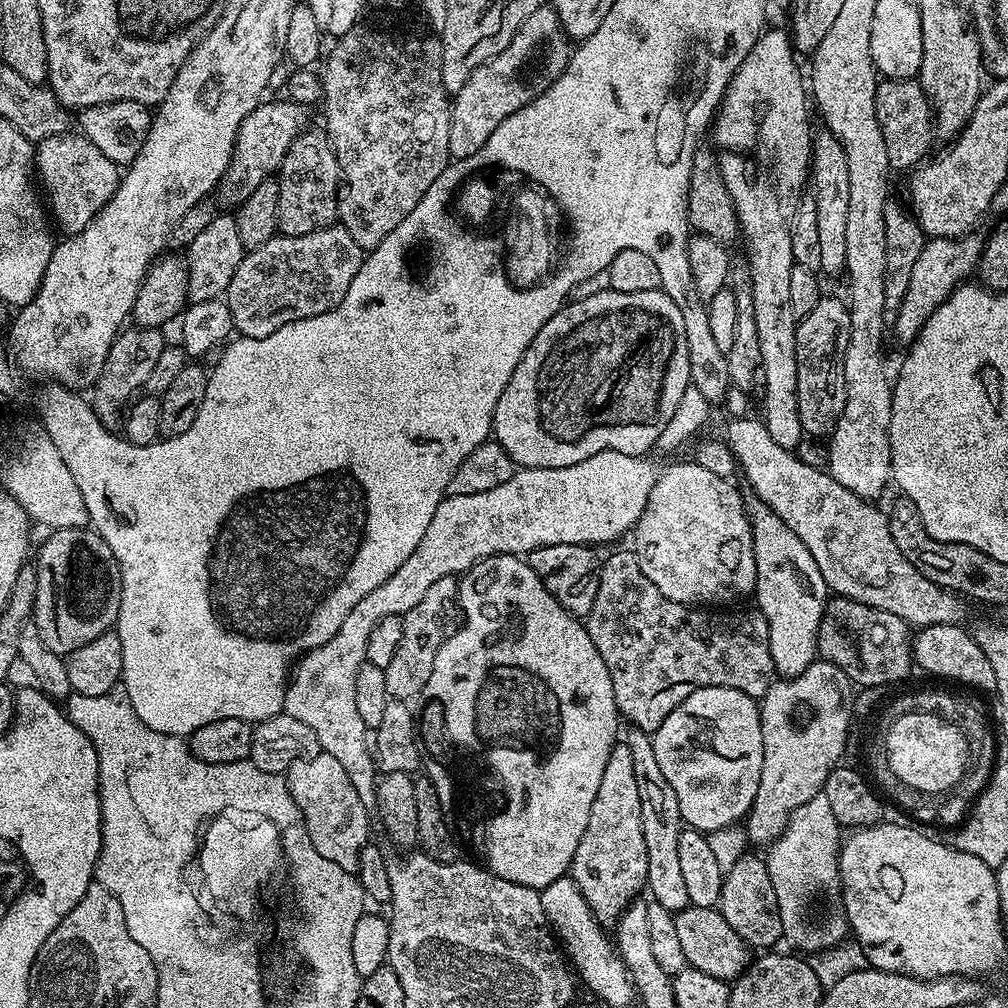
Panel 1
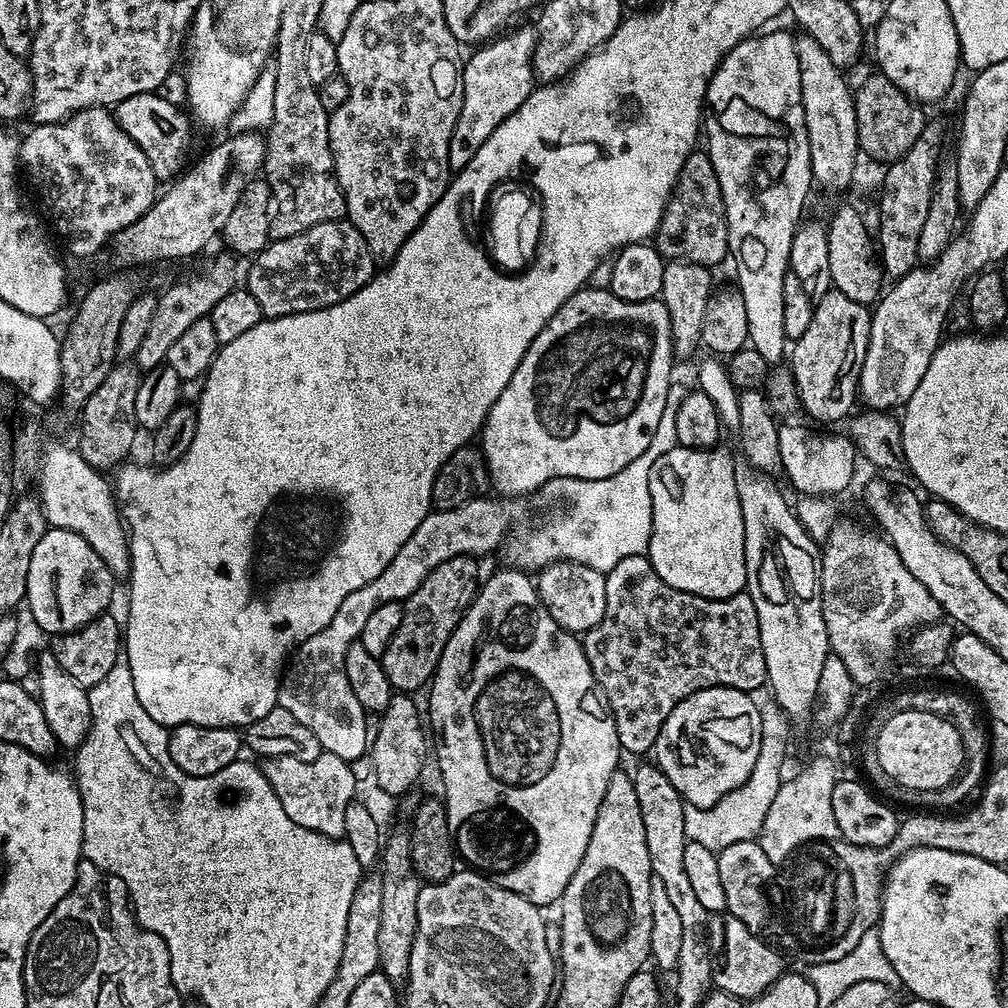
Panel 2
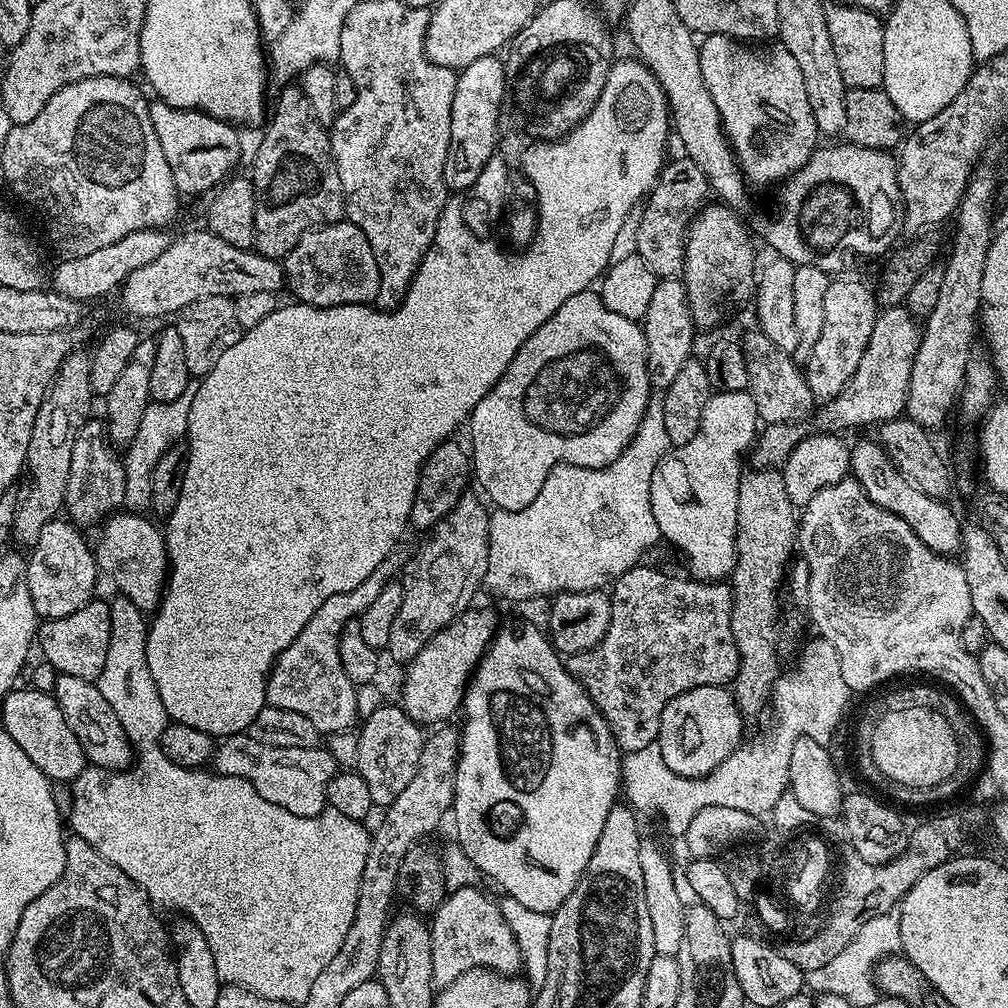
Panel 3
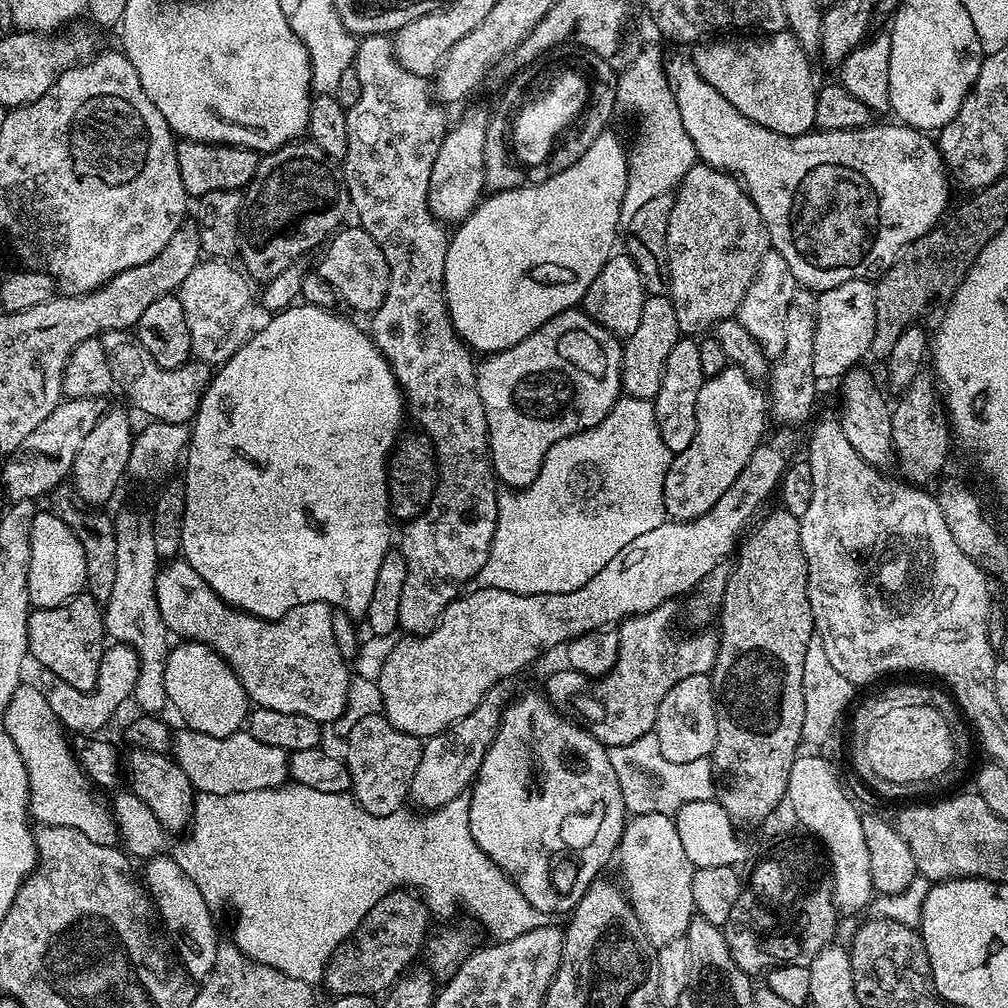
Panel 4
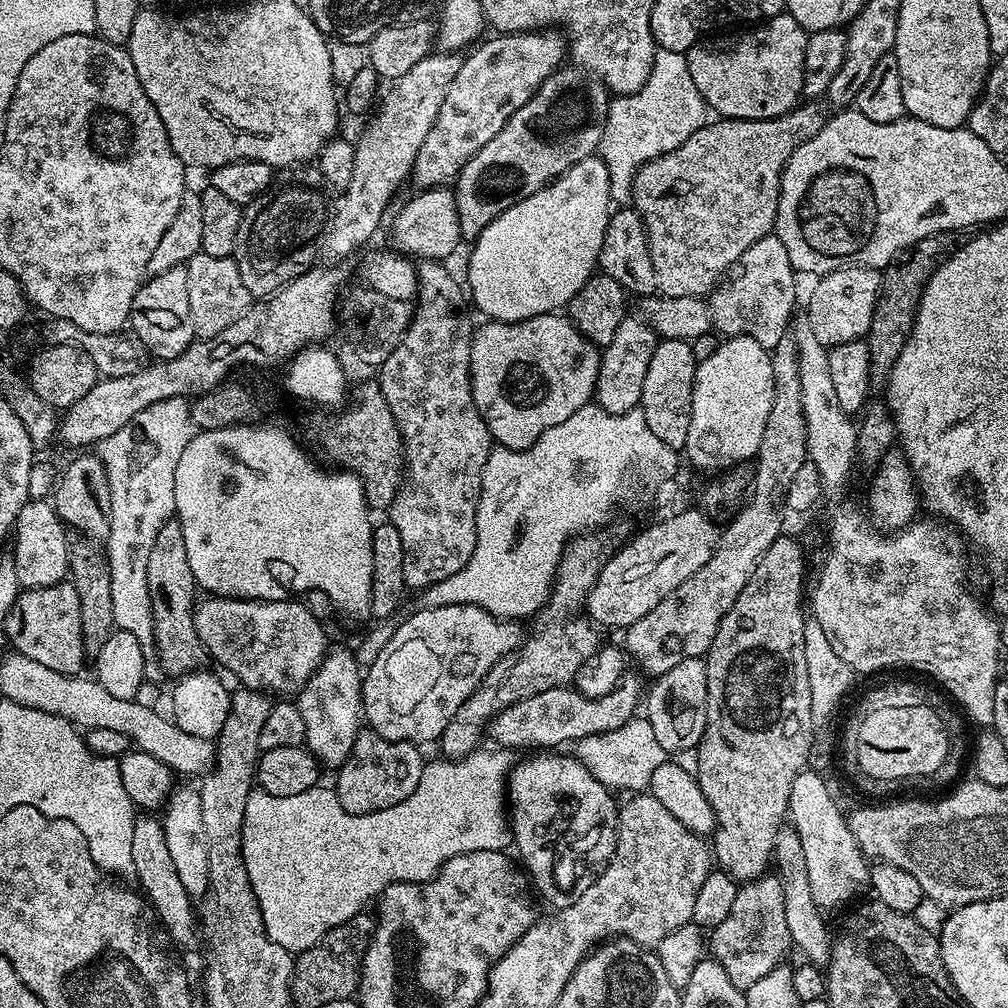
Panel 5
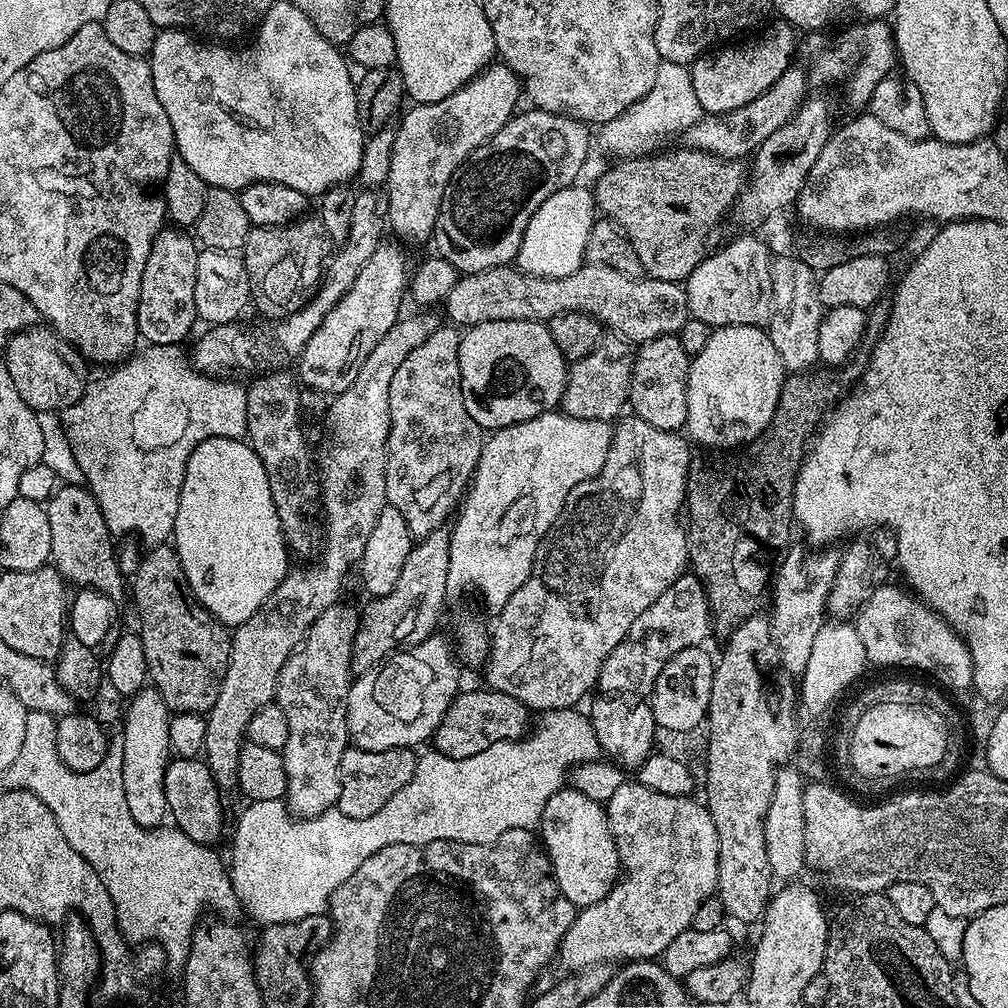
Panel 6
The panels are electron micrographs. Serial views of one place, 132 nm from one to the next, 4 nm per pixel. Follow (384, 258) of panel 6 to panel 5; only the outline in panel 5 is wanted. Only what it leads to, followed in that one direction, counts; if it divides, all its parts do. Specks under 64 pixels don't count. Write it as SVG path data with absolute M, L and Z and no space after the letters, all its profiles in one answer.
M451 187L426 188L415 193L396 212L392 220L391 247L397 253L409 258L421 260L447 261L447 256L456 252L456 247L462 244L460 227L458 226L458 206L456 194Z

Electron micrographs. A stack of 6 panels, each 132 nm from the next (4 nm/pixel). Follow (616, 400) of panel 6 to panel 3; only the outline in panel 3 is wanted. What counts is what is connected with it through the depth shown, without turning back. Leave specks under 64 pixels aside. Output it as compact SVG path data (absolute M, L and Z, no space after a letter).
M660 278L654 286L654 294L650 297L650 307L642 321L644 337L646 338L646 358L648 359L648 377L653 389L663 390L674 382L676 375L682 371L682 366L693 359L692 332L694 325L688 295L683 279Z

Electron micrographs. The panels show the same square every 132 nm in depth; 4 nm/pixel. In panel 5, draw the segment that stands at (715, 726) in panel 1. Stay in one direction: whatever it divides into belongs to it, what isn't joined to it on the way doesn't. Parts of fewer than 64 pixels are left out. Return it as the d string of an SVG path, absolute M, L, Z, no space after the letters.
M686 658L674 666L674 670L666 670L666 674L655 677L656 684L647 689L646 717L650 725L659 733L662 750L665 754L681 754L695 749L700 743L702 734L706 730L706 710L708 709L708 683L706 682L706 666L704 660L700 658Z

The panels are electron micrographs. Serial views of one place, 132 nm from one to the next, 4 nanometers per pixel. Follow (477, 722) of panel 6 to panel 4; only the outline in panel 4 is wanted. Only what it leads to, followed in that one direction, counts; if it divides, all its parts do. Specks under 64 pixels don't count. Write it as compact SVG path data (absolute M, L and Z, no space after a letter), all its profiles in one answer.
M669 602L662 606L658 606L654 610L650 610L649 612L638 612L635 616L629 616L628 619L620 621L618 625L618 631L620 633L620 637L618 638L618 654L616 655L616 661L611 670L609 670L604 676L593 678L586 674L582 674L581 672L576 672L570 667L561 666L557 672L550 673L548 681L542 685L542 691L544 695L547 696L548 701L552 703L553 706L562 713L562 715L575 720L578 724L581 724L591 736L598 738L598 742L602 742L604 747L607 749L626 746L630 742L635 742L638 738L642 738L643 735L651 733L656 727L658 706L662 706L662 698L666 698L666 694L670 694L672 687L674 687L682 678L690 678L690 674L702 674L703 676L709 675L714 666L714 662L718 658L718 650L720 649L720 638L715 631L706 632L710 630L692 630L696 632L690 633L689 636L683 636L683 634L676 629L676 606L675 603Z

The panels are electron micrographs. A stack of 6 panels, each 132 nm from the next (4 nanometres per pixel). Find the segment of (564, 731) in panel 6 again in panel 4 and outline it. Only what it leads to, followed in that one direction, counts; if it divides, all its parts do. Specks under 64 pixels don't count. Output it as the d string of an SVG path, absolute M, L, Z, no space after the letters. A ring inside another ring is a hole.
M651 732L630 742L626 746L608 749L610 766L614 766L614 774L618 774L618 786L622 790L625 809L632 816L641 816L647 812L657 812L672 816L672 804L680 800L680 788L676 788L676 772L680 768L668 768L664 764L666 757L661 753L661 742L657 733ZM292 784L282 788L267 788L266 790L250 790L242 794L206 794L199 793L192 806L192 823L186 829L188 837L176 844L176 849L170 852L173 860L186 870L186 878L198 886L202 898L206 898L208 907L219 910L229 904L236 911L236 925L232 928L231 939L238 950L246 954L259 964L270 966L290 978L298 978L302 982L313 986L319 985L324 978L324 967L328 960L338 950L341 942L352 933L358 925L374 910L374 902L386 898L386 894L397 890L415 890L428 905L429 913L433 917L441 916L448 920L456 912L456 907L461 904L486 931L492 935L493 941L499 942L518 938L522 934L530 934L530 930L538 930L550 923L549 913L539 912L516 888L516 885L505 876L503 870L481 850L474 836L470 834L470 814L468 813L468 796L462 795L446 802L441 808L425 811L424 816L411 816L408 810L401 810L389 816L375 816L362 810L351 795L339 792L338 794L322 794L322 790L310 790L301 784Z

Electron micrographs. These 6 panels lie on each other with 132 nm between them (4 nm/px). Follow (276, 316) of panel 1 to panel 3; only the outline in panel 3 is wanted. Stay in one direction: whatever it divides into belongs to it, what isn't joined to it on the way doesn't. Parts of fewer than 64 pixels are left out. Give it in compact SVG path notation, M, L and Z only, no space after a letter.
M346 218L335 224L321 224L310 229L288 251L282 260L287 291L292 291L297 301L315 308L332 308L335 304L372 304L380 295L380 275L378 262L374 258L374 250L370 250L370 242L366 242L366 234L356 224Z

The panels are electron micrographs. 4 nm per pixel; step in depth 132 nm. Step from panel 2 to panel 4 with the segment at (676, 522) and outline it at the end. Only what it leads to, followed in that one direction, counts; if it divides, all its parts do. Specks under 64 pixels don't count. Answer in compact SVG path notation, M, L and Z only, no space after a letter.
M727 366L717 376L705 379L702 390L698 390L696 403L696 421L698 430L694 434L694 442L686 446L686 450L675 453L672 464L668 467L664 483L664 510L673 520L697 520L726 490L730 490L730 482L738 478L742 466L754 454L756 447L765 439L764 416L766 420L766 396L758 389L757 381L748 377L743 370L735 366Z

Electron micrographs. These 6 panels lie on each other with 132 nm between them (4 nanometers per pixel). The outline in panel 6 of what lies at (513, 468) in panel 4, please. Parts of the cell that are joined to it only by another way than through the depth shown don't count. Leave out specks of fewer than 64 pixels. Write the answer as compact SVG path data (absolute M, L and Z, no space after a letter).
M499 320L473 324L461 335L458 366L466 414L470 414L480 428L495 430L553 411L563 401L570 364L564 359L558 342L554 342L547 323L539 320Z

